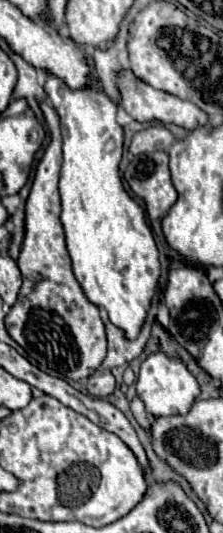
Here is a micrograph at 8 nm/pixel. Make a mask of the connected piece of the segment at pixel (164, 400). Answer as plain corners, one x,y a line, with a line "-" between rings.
153,353
141,365
141,371
137,377
137,395
143,399
147,413
153,417
185,415
199,395
199,385
181,361
169,359
163,353

